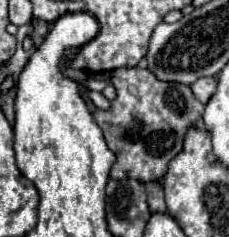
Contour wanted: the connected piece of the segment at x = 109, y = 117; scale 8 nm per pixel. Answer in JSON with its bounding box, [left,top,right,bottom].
[93,68,205,184]

